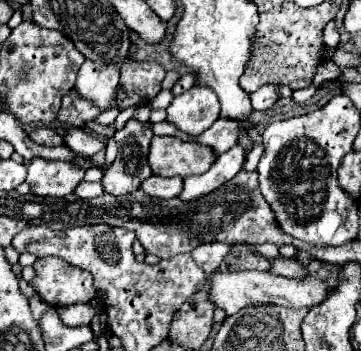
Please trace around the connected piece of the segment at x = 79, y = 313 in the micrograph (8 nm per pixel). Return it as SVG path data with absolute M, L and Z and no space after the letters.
M76 304L76 306L64 306L58 310L60 320L66 326L82 326L82 324L90 324L90 320L94 318L96 310L92 308L92 304Z

